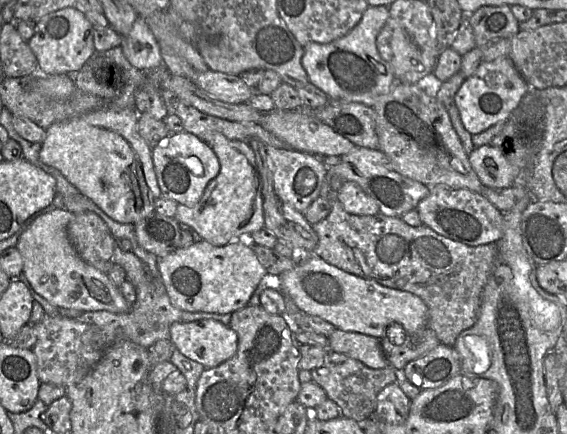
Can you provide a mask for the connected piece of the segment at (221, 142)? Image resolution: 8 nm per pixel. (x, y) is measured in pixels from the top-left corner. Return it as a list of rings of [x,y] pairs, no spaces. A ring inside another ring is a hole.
[[[217,132],[206,134],[206,143],[218,158],[219,172],[193,207],[177,204],[175,219],[181,225],[191,227],[202,240],[215,246],[246,240],[253,232],[264,227],[263,198],[254,152],[246,142],[230,140]]]

